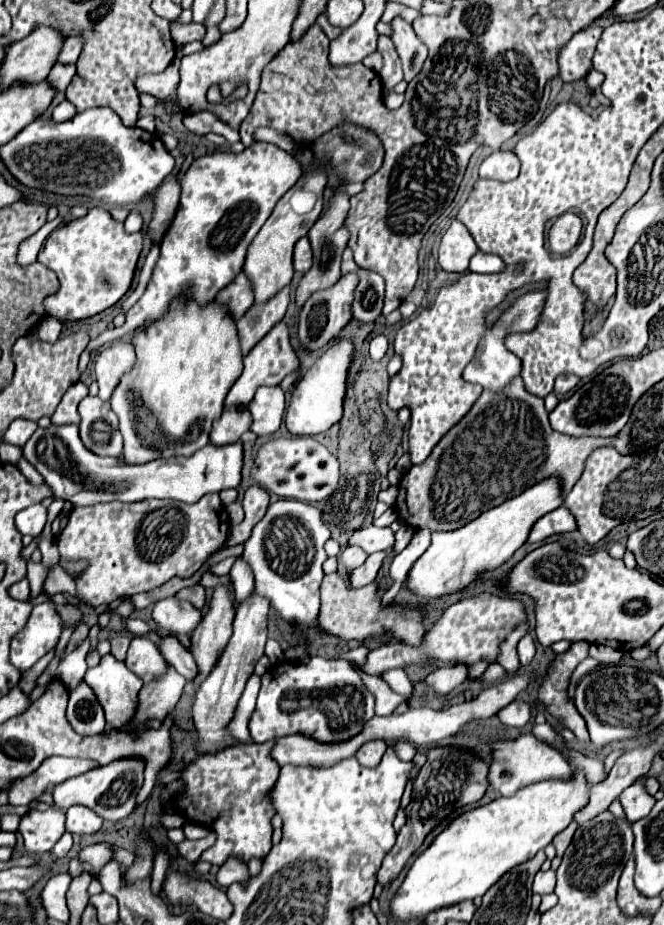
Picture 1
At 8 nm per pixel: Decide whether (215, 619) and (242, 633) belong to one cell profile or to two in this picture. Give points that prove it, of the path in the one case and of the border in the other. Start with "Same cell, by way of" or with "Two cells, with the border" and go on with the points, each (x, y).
Two cells, with the border (196, 692), (205, 682), (205, 679), (209, 677), (213, 667), (217, 666), (217, 661), (231, 638), (232, 624), (236, 611)

